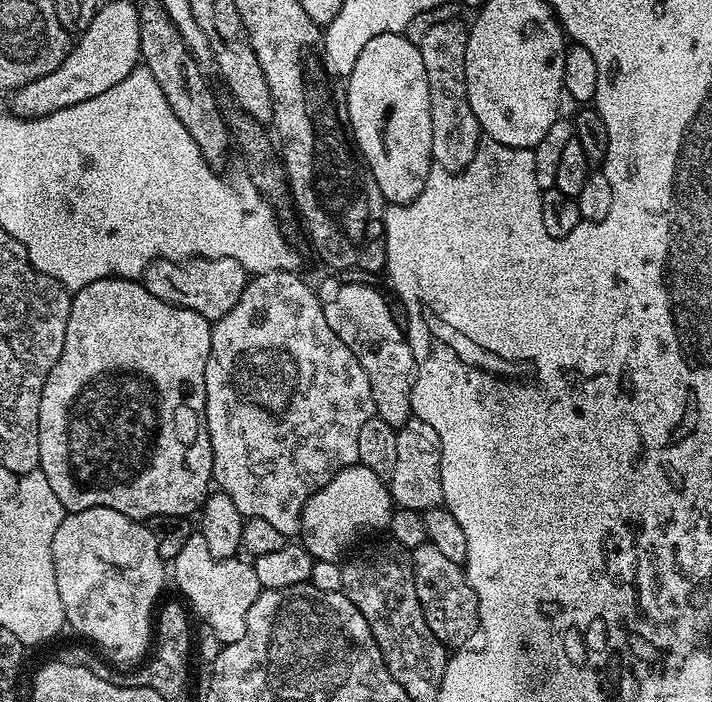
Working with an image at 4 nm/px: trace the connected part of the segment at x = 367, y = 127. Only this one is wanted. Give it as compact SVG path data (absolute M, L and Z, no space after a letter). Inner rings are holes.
M387 32L370 38L370 42L366 42L366 46L362 46L362 50L354 62L354 70L346 78L346 91L348 93L348 117L352 123L352 137L356 139L356 147L360 149L364 161L370 166L385 201L388 204L410 203L414 198L418 198L418 194L422 194L422 186L426 186L426 178L432 173L434 167L432 158L432 123L430 122L430 86L426 82L426 66L422 66L420 45L408 41L406 36L399 32Z

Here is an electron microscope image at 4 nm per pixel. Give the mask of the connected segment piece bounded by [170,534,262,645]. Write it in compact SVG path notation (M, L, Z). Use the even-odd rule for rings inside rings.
M193 534L170 564L170 576L176 579L187 607L220 639L221 645L233 644L246 630L246 614L261 592L258 576L247 559L216 560L208 553L206 538Z

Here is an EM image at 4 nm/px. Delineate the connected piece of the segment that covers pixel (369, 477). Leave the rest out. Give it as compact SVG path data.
M359 462L344 468L306 502L300 515L299 539L314 561L339 561L355 540L371 532L384 532L394 511L394 501L385 477Z

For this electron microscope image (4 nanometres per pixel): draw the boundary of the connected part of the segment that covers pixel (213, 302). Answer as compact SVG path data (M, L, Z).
M189 258L183 262L153 260L144 269L142 283L146 290L150 290L150 294L154 294L154 298L158 298L164 304L189 308L194 310L194 314L202 314L202 318L215 322L230 314L230 310L234 310L249 279L249 273L245 272L238 262L234 262L234 258Z

